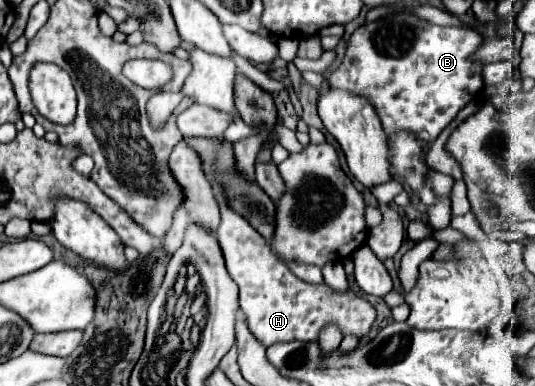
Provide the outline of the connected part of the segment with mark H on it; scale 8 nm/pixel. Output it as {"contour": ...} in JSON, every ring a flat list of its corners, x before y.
{"contour":[[217,190,217,200,219,200,219,206,221,206,221,224,219,224,221,226,221,238,217,234,217,240,221,244,229,276,239,286,239,304,241,304,241,310,245,312,249,330,263,346,273,346,277,342,293,342,293,340,317,342,319,332,327,324,335,324,343,336,363,338,363,336,369,334,369,330,371,330,371,326,377,318,377,312,365,298,357,296,353,290,337,292,337,290,329,288,327,284,309,284,309,282,299,280,295,274,291,274,289,268,285,268,285,264,279,260,279,256,263,240,263,236,255,228,251,228,251,224,247,224,247,220,243,220,239,214,235,214,227,208,223,190]]}

